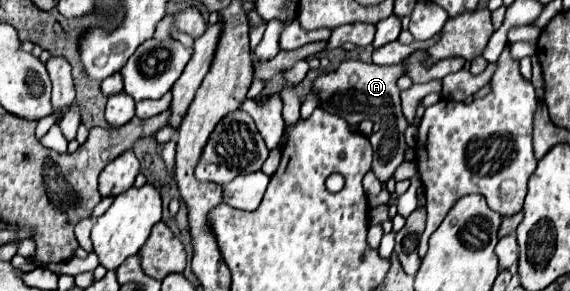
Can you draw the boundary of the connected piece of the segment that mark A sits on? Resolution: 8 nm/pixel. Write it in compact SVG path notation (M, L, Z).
M345 60L341 66L329 74L321 74L315 78L311 92L319 96L319 104L327 108L327 112L337 114L349 122L349 108L363 108L363 118L381 118L381 128L369 140L373 144L373 174L387 182L397 166L403 162L405 152L405 128L407 120L403 120L403 112L399 108L399 88L397 80L405 74L403 64L395 66L377 66L365 64L359 60Z

